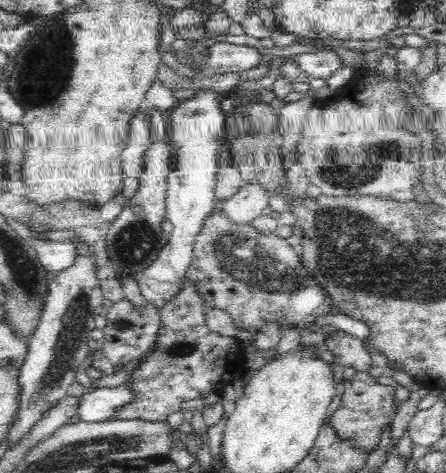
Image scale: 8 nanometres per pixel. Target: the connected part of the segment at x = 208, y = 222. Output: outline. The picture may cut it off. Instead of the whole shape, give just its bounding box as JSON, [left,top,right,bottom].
[186,210,336,335]

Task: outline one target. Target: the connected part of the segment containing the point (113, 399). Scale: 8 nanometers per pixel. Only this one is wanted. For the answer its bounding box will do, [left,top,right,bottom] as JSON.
[77,380,134,422]

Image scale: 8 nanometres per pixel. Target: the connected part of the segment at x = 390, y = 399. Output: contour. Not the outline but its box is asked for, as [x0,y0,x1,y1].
[329,374,396,455]

